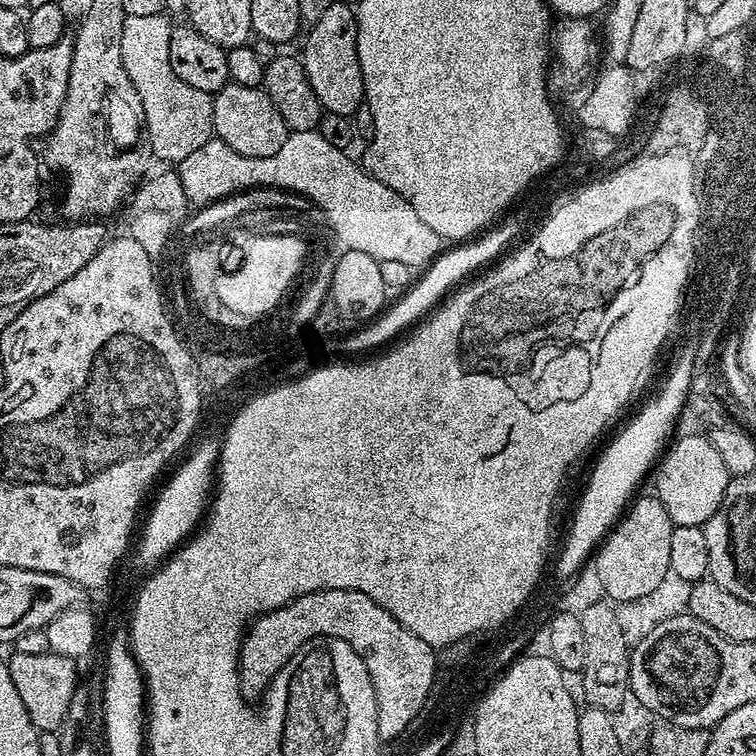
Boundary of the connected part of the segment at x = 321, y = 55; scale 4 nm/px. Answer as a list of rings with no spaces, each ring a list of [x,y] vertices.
[[[338,2],[323,12],[322,18],[307,29],[302,59],[306,78],[318,94],[318,102],[324,112],[333,112],[352,118],[365,103],[362,66],[358,62],[358,26],[356,14],[351,3]]]

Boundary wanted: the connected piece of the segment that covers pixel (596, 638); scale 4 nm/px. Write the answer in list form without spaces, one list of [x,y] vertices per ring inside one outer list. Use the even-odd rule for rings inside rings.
[[[599,602],[587,606],[579,617],[586,641],[586,662],[582,673],[584,696],[588,699],[585,701],[591,707],[615,713],[625,707],[624,699],[630,696],[630,645],[624,636],[620,615],[611,603]]]

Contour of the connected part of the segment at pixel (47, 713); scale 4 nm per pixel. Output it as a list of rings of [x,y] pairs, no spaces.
[[[13,651],[7,657],[7,661],[10,682],[14,682],[14,690],[18,690],[18,698],[22,698],[22,706],[26,706],[26,714],[30,714],[32,725],[39,733],[56,732],[59,724],[69,719],[72,705],[77,699],[77,661],[68,656],[59,656],[54,651],[42,654],[24,654]]]

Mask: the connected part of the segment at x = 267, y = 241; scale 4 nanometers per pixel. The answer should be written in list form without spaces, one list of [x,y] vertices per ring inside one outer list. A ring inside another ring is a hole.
[[[272,234],[256,236],[244,248],[244,260],[237,268],[225,271],[217,280],[218,298],[240,315],[264,318],[284,296],[296,275],[301,275],[301,243],[298,236]]]

